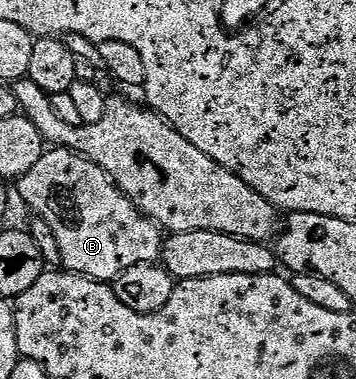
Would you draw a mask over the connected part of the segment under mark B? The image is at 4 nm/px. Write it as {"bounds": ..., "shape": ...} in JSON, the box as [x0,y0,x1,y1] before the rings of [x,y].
{"bounds":[16,149,163,284],"shape":[[[47,149],[40,160],[36,160],[36,164],[32,164],[32,168],[17,179],[16,186],[19,196],[35,210],[33,213],[44,219],[48,228],[52,228],[52,236],[56,236],[56,244],[60,244],[62,266],[71,274],[113,284],[119,276],[128,272],[128,268],[136,268],[136,264],[157,263],[162,257],[163,231],[152,219],[141,214],[124,192],[120,192],[104,168],[75,150]]]}

